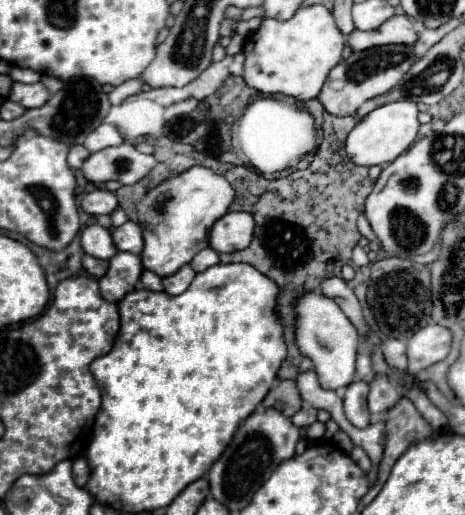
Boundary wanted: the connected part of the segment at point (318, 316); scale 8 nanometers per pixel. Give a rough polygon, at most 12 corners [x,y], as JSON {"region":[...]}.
{"region":[[300,297],[296,343],[324,389],[354,381],[358,331],[328,297]]}

